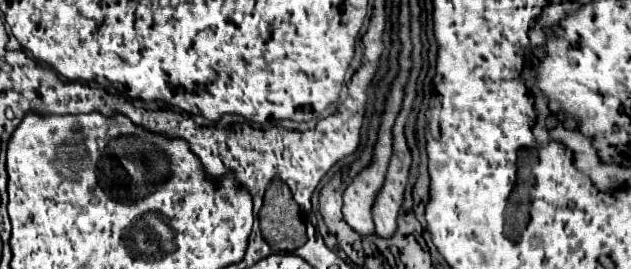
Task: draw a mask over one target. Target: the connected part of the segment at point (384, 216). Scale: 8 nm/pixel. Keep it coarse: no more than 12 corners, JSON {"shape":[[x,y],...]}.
{"shape":[[402,126],[394,130],[394,156],[372,208],[376,234],[396,234],[412,152]]}

